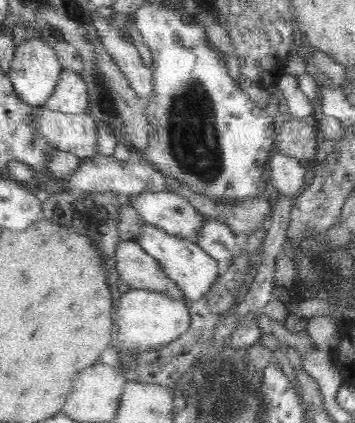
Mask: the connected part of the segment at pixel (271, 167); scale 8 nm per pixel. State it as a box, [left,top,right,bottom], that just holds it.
[268,152,310,197]

